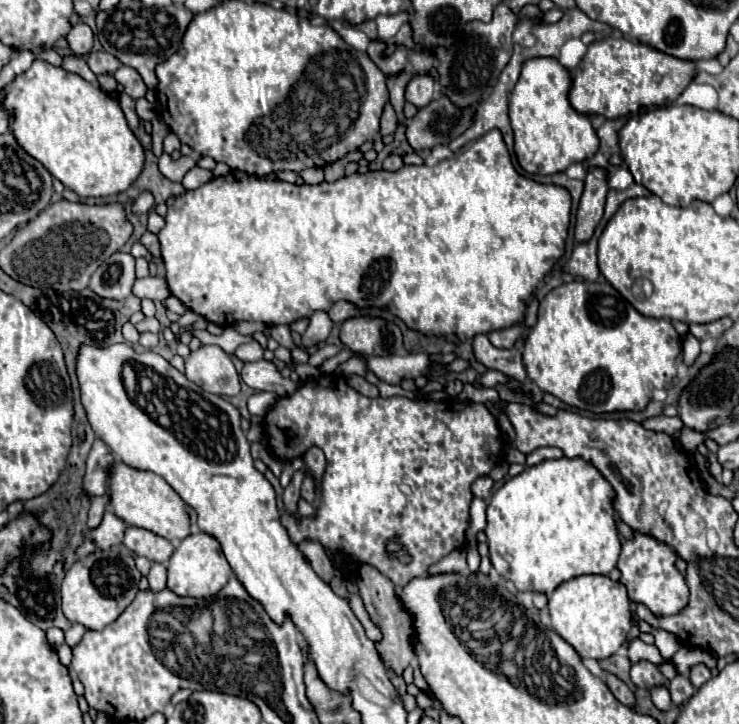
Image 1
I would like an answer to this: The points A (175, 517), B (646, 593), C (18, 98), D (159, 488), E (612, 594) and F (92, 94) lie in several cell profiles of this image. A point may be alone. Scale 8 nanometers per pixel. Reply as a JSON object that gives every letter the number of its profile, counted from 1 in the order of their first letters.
{"A":1,"B":2,"C":3,"D":1,"E":4,"F":3}

